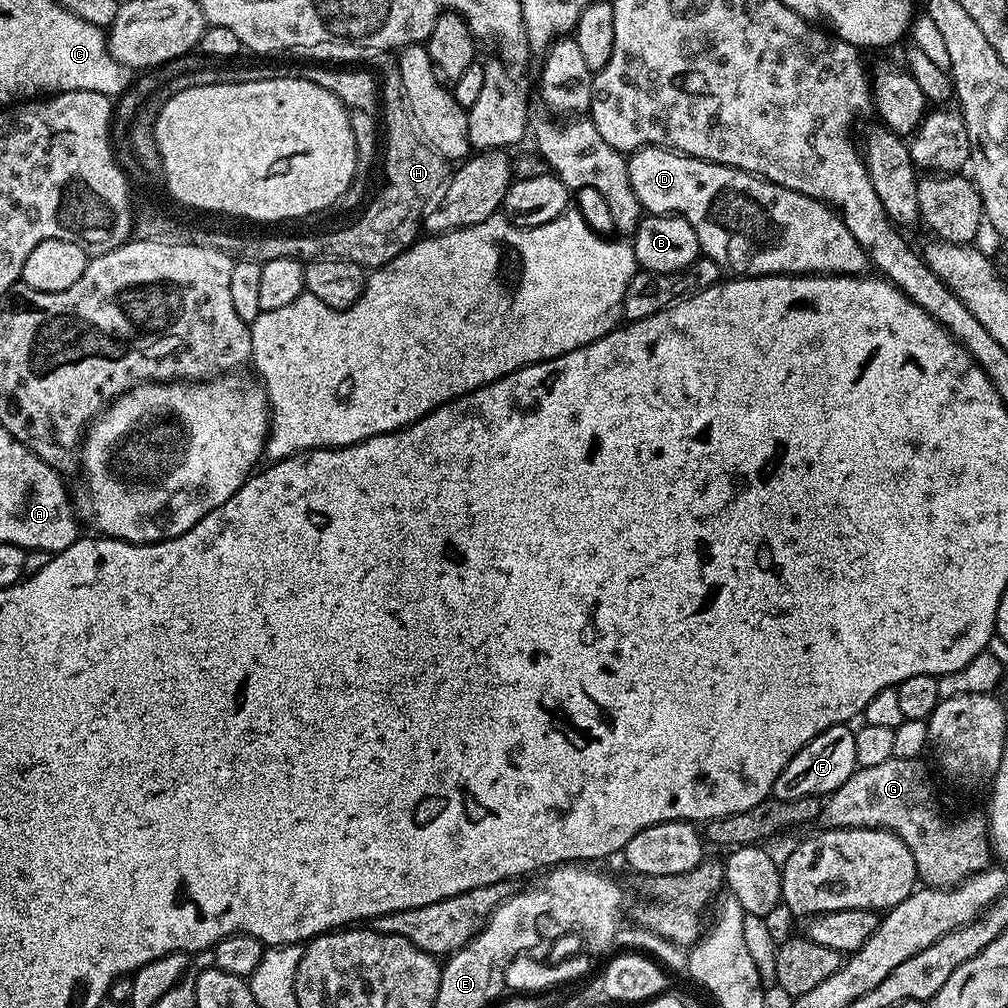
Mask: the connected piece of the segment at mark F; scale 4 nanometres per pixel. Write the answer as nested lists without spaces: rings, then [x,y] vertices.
[[[848,724],[830,726],[822,734],[815,736],[809,744],[802,746],[794,758],[778,774],[778,778],[772,787],[772,796],[778,800],[790,798],[806,798],[807,796],[827,797],[838,790],[846,778],[856,771],[856,759],[854,758],[855,731]]]

